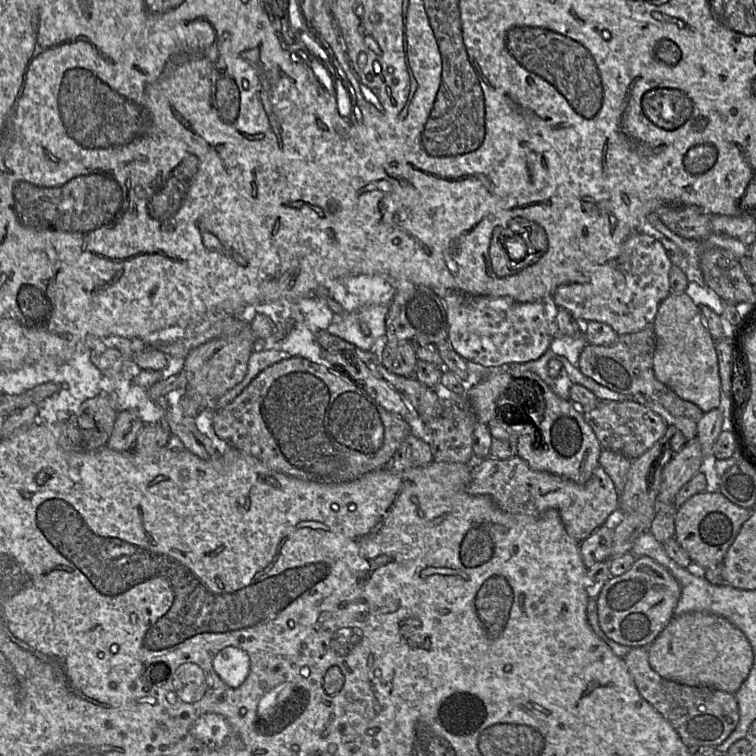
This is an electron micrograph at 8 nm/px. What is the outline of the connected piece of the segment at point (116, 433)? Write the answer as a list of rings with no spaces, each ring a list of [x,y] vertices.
[[[136,411],[120,412],[106,446],[115,451],[132,449],[139,432],[144,426],[145,424]]]

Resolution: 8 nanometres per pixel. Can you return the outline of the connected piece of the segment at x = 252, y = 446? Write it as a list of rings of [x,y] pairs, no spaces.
[[[299,356],[279,361],[260,372],[232,402],[214,411],[213,416],[213,426],[218,438],[230,447],[255,457],[273,471],[299,480],[324,484],[353,481],[369,472],[386,468],[402,442],[411,434],[411,427],[404,418],[387,411],[345,373]]]

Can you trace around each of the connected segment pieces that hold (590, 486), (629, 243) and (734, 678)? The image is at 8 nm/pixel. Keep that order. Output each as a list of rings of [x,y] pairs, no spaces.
[[[518,455],[509,459],[488,456],[471,465],[471,477],[466,487],[469,494],[490,496],[498,507],[513,514],[538,515],[548,509],[556,509],[567,534],[577,542],[583,541],[603,525],[619,506],[619,494],[615,485],[600,465],[584,484],[546,471],[534,470]]]
[[[636,230],[624,241],[620,254],[599,265],[586,283],[561,284],[550,297],[574,319],[603,322],[618,334],[629,334],[652,324],[660,303],[670,294],[671,261],[662,243]]]
[[[699,611],[673,616],[647,651],[650,666],[661,677],[732,694],[748,677],[754,661],[751,644],[739,628],[722,616]]]

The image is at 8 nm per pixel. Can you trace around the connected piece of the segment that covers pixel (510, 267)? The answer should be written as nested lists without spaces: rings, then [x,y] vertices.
[[[517,226],[510,229],[501,229],[501,236],[499,238],[492,238],[490,244],[490,259],[494,273],[499,277],[513,275],[520,270],[517,269],[520,261],[513,261],[509,258],[506,250],[506,240],[513,234],[521,234],[527,244],[527,255],[534,253],[534,245],[531,242],[531,229],[529,226]]]

